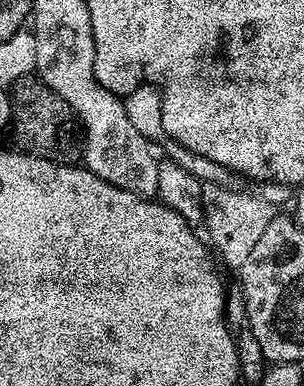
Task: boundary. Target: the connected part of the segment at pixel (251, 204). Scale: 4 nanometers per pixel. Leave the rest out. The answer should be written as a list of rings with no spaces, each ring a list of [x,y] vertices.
[[[208,182],[202,187],[202,222],[206,226],[205,237],[216,251],[217,257],[234,268],[248,264],[252,248],[267,230],[268,224],[276,217],[276,208],[257,193],[245,194],[242,190],[229,190],[229,185],[220,182]]]

